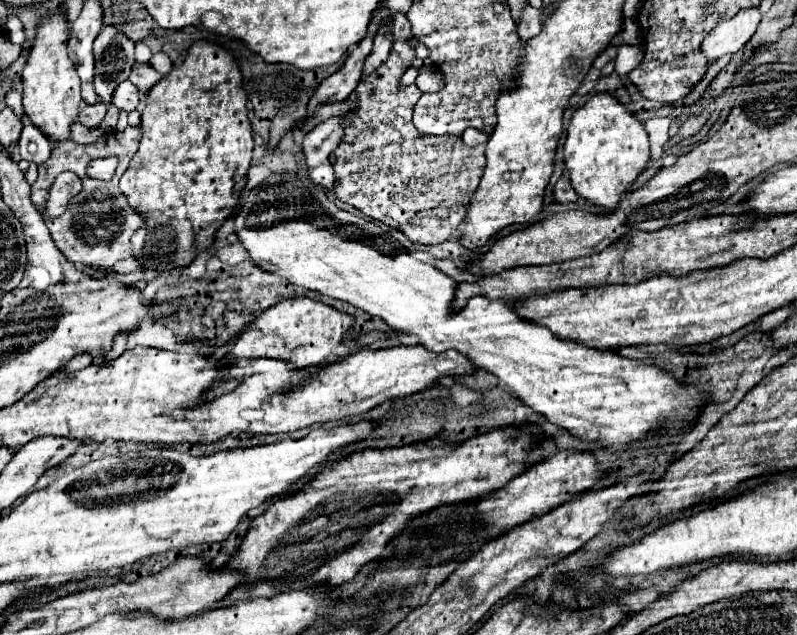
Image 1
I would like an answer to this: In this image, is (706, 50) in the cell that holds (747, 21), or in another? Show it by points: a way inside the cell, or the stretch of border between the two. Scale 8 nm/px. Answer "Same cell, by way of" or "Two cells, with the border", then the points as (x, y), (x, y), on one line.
Same cell, by way of (728, 39)

